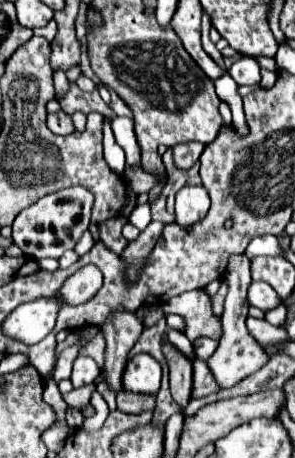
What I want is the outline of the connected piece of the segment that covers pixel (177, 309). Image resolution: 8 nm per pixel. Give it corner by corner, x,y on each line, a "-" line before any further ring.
188,291
178,297
172,297
164,305
164,313
178,313
186,317
186,337
194,341
196,337
212,337
220,339
222,327
220,327
220,317
214,315
212,311
212,301
204,291

